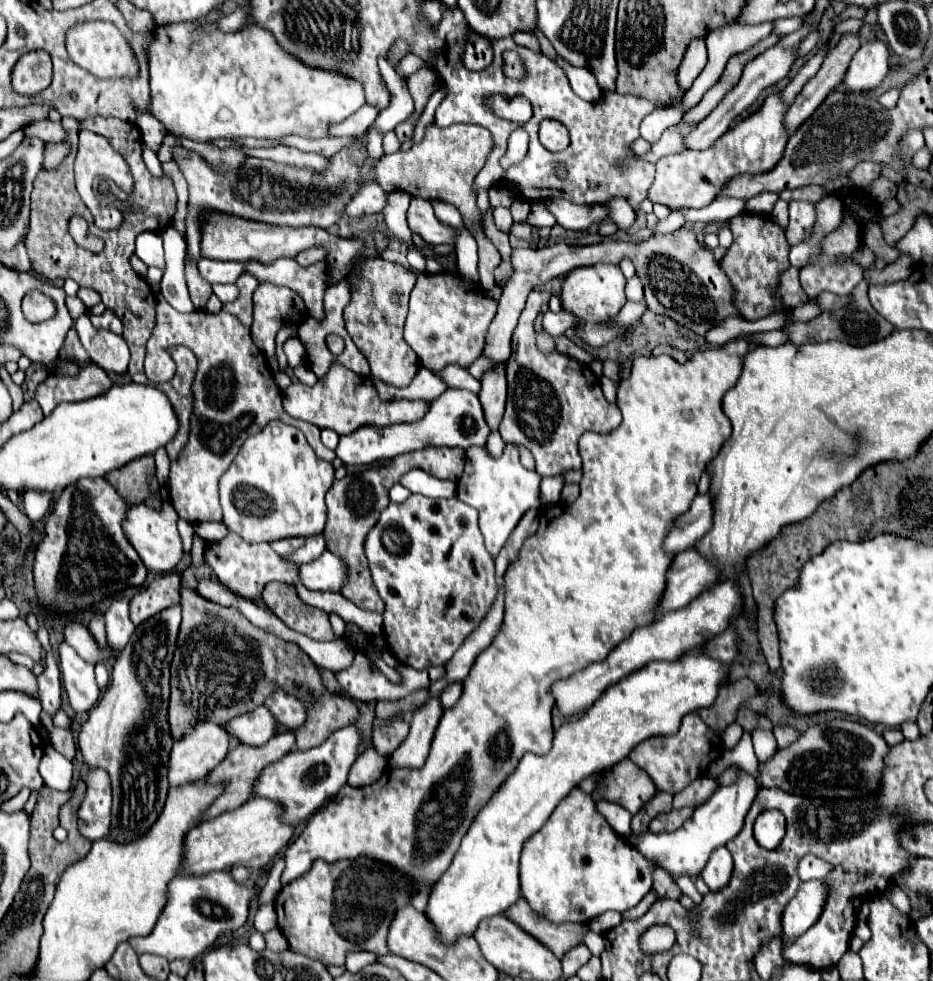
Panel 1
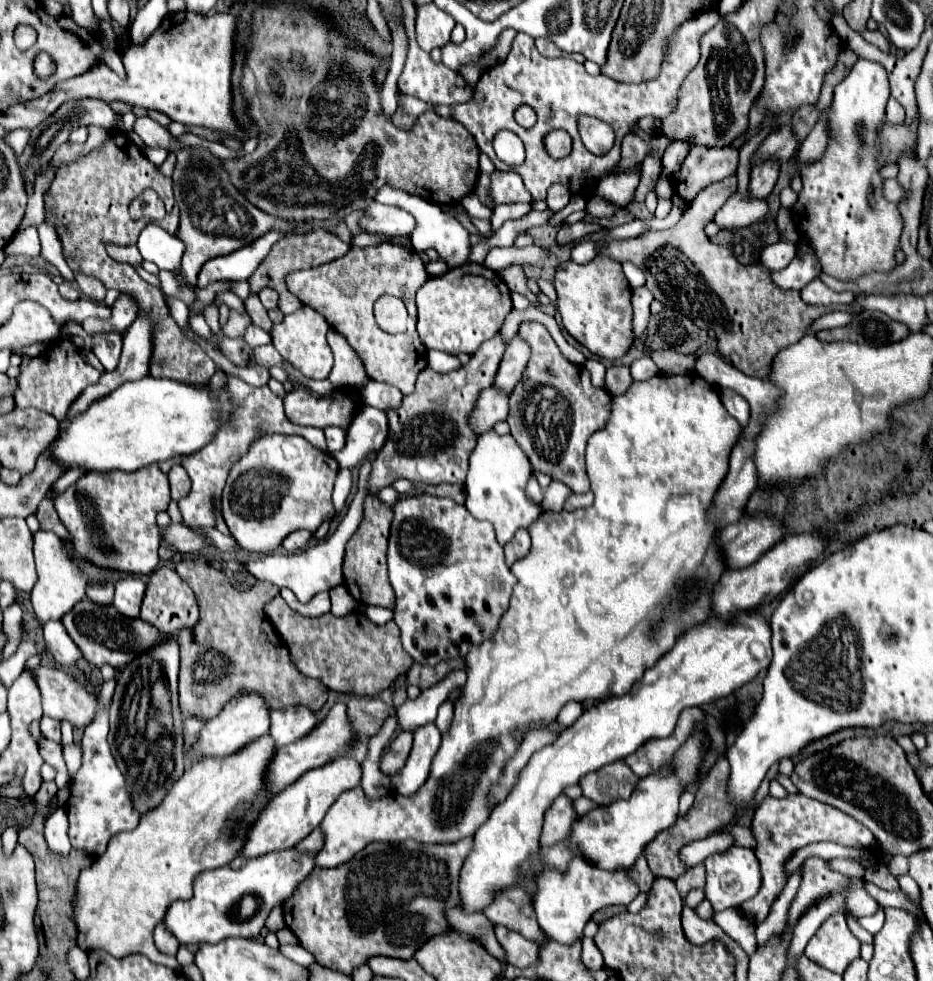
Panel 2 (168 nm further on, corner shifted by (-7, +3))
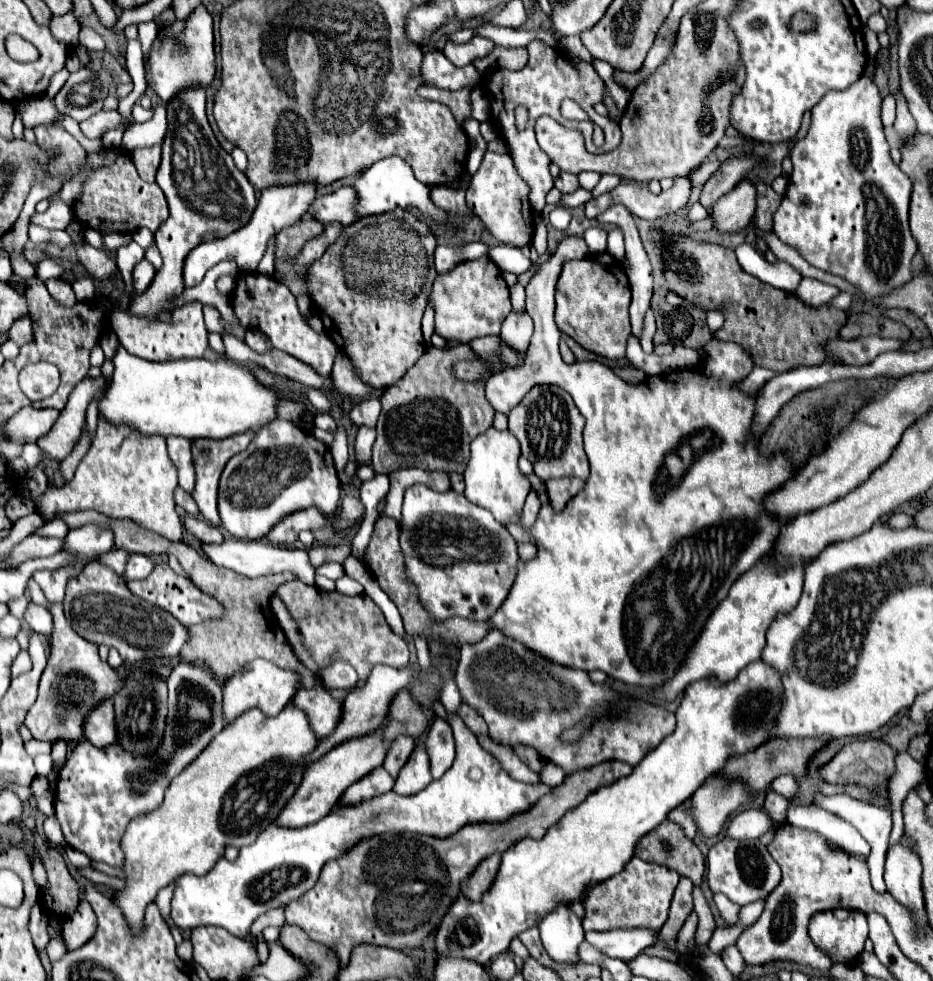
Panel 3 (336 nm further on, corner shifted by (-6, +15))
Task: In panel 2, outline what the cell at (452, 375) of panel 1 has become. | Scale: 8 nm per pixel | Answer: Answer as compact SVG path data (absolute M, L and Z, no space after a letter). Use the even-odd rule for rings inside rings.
M429 350L427 355L427 365L441 374L445 372L451 372L451 370L457 370L461 366L461 362L455 358L455 356L449 356L449 354L443 354L438 350Z

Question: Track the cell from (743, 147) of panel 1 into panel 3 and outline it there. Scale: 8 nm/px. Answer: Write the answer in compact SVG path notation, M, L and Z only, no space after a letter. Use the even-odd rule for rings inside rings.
M742 180L730 194L724 194L714 206L712 216L720 232L742 230L756 210L756 186L752 180Z

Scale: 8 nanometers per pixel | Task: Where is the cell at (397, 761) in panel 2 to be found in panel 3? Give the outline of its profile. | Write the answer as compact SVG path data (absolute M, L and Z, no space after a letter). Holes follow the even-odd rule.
M398 736L398 738L388 746L386 758L384 758L384 764L382 764L382 766L388 770L390 776L394 776L394 778L398 776L400 768L402 768L402 766L406 764L406 760L408 760L412 748L414 748L412 736Z

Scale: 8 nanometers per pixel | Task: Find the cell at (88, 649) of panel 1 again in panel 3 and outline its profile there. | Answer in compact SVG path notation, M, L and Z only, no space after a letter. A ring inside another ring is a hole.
M100 562L88 564L78 578L68 582L64 612L70 626L88 642L116 648L124 662L142 662L152 658L176 658L188 642L188 628L176 622L168 612L134 596L122 576L114 574Z

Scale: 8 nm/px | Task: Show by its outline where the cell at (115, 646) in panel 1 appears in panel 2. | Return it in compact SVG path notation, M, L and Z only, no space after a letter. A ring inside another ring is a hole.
M129 576L115 584L113 604L125 616L139 616L143 594L145 594L145 582L135 576Z

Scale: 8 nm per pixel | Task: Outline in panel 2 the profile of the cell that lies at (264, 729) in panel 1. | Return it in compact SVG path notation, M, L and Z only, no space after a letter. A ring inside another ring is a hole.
M291 706L271 712L271 736L277 746L287 746L305 738L317 724L319 718L305 706Z

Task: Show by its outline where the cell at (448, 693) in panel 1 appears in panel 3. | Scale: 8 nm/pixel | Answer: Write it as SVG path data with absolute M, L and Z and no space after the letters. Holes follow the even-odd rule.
M436 716L428 734L426 734L426 746L428 746L428 754L430 754L430 768L432 768L432 776L434 780L438 780L450 766L454 760L454 740L452 740L452 728L450 724Z

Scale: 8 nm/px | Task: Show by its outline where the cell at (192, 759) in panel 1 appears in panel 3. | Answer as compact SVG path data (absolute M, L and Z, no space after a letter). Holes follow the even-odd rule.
M254 660L248 666L244 666L240 672L236 672L224 686L222 686L222 712L224 712L224 722L232 724L242 712L258 708L264 712L264 716L276 716L288 702L290 698L298 692L298 676L290 670L282 670L276 664L268 660Z

